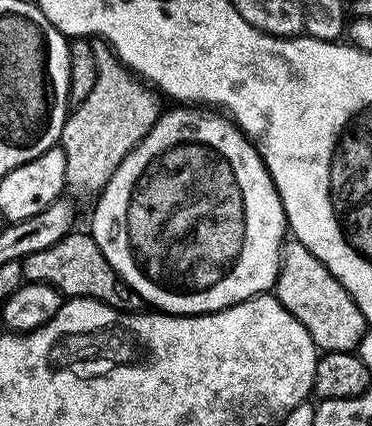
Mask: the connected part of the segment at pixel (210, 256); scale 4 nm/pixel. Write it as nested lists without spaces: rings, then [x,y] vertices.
[[[171,106],[168,112],[166,109],[160,115],[159,121],[149,130],[149,134],[145,134],[145,138],[141,138],[141,142],[124,158],[121,166],[117,166],[117,170],[111,175],[103,191],[98,193],[96,200],[99,201],[95,204],[89,231],[97,246],[101,246],[101,254],[105,254],[109,266],[113,266],[113,270],[119,275],[120,281],[130,291],[138,294],[144,305],[166,312],[169,316],[200,316],[206,312],[220,312],[254,296],[270,293],[274,289],[275,279],[279,277],[281,249],[289,232],[287,216],[273,186],[273,178],[260,158],[259,151],[235,125],[234,120],[226,115],[215,110],[204,110],[199,106]]]

